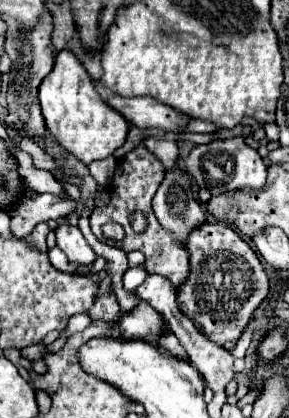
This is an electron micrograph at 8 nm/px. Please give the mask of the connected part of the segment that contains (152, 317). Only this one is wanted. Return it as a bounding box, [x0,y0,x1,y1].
[116,300,168,346]

